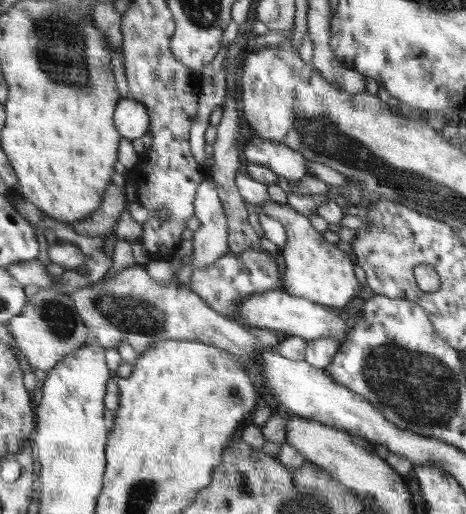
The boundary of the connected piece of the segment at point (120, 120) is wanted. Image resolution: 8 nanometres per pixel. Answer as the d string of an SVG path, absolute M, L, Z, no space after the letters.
M124 98L114 110L114 125L127 141L141 138L149 132L149 109L139 101Z

